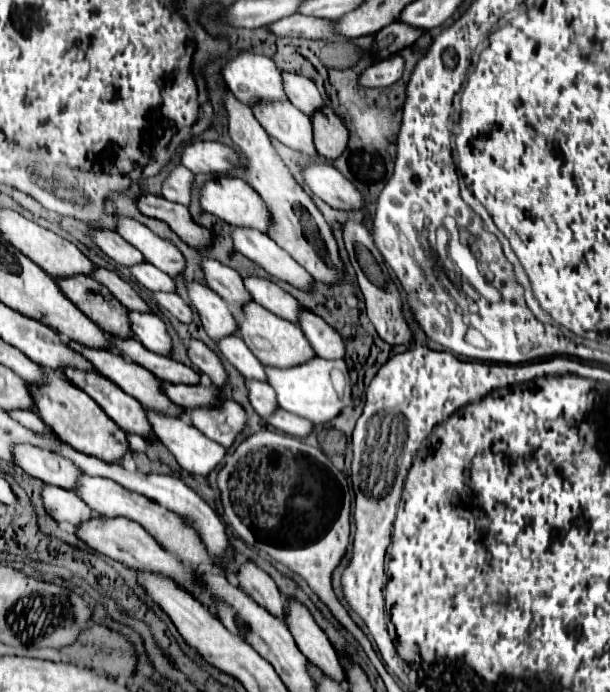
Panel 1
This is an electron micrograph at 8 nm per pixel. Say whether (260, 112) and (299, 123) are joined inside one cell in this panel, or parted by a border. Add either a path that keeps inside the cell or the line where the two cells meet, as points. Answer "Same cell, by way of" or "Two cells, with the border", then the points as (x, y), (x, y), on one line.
Same cell, by way of (280, 116)

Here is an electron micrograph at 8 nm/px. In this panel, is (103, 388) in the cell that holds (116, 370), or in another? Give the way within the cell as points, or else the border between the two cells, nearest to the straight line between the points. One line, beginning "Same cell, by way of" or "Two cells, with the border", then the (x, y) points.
Two cells, with the border (97, 373), (115, 382), (126, 394), (139, 400), (144, 408)

